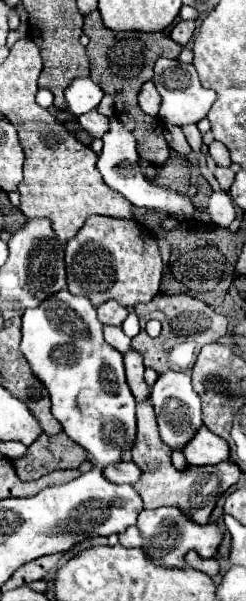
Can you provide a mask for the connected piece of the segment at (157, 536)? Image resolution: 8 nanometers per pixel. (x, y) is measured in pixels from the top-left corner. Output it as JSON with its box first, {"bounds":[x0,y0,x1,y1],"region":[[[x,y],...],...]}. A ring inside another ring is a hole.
{"bounds":[138,507,224,569],"region":[[[158,507],[158,509],[144,509],[138,515],[138,529],[144,537],[144,553],[150,561],[168,567],[168,569],[186,569],[190,567],[186,563],[186,553],[188,551],[196,551],[202,559],[212,559],[224,539],[224,533],[218,529],[216,523],[206,523],[206,525],[198,525],[194,523],[182,509],[178,507]]]}

